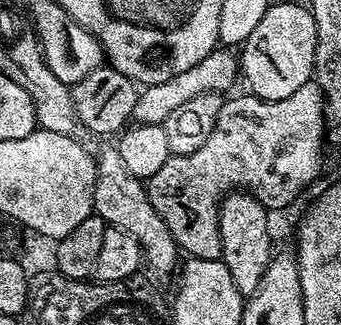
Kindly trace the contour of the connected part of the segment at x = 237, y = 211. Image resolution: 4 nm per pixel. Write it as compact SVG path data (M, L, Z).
M231 191L222 200L218 210L222 264L232 273L232 282L243 297L256 293L260 281L264 281L264 269L268 269L272 248L270 248L270 219L267 209L247 191Z

